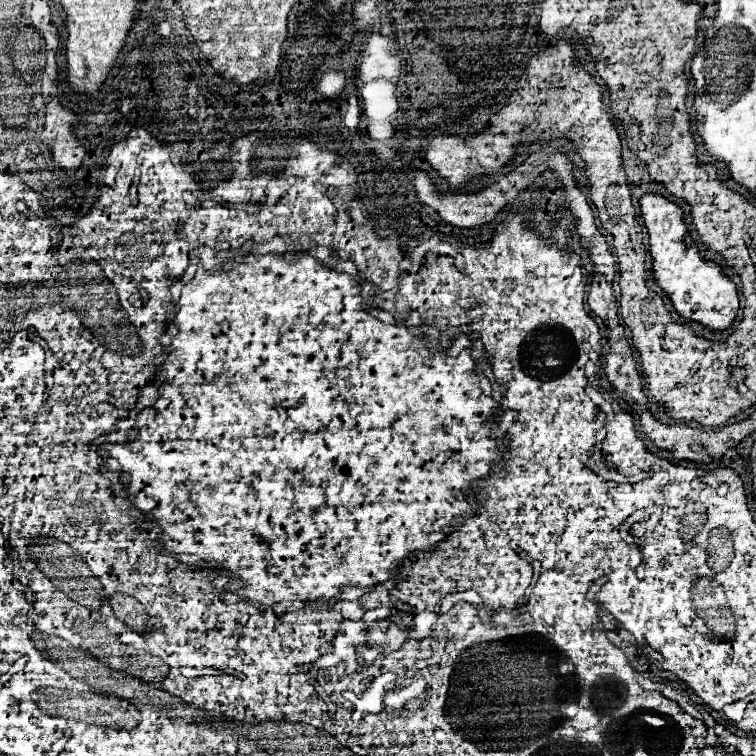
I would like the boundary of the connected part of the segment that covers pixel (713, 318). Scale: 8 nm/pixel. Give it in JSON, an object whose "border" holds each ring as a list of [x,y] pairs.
{"border":[[[644,193],[640,197],[640,209],[644,225],[650,237],[652,269],[656,283],[672,299],[676,311],[690,319],[708,325],[714,331],[726,329],[738,313],[738,291],[730,277],[726,277],[724,267],[716,261],[706,261],[696,249],[690,231],[684,223],[684,209],[660,193]]]}

